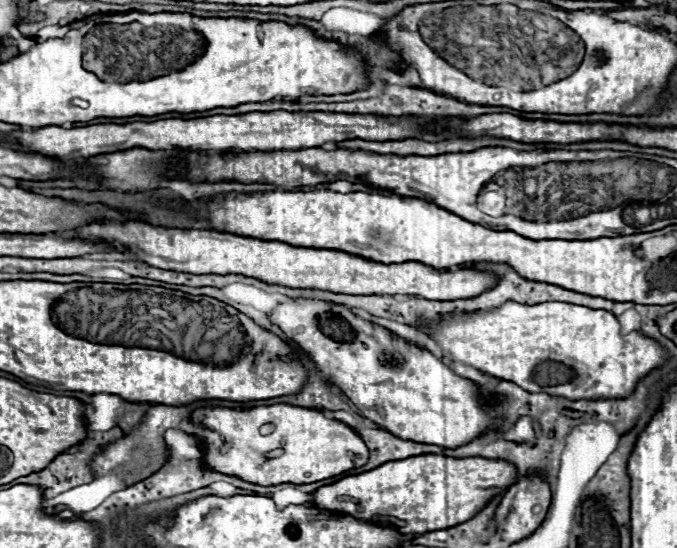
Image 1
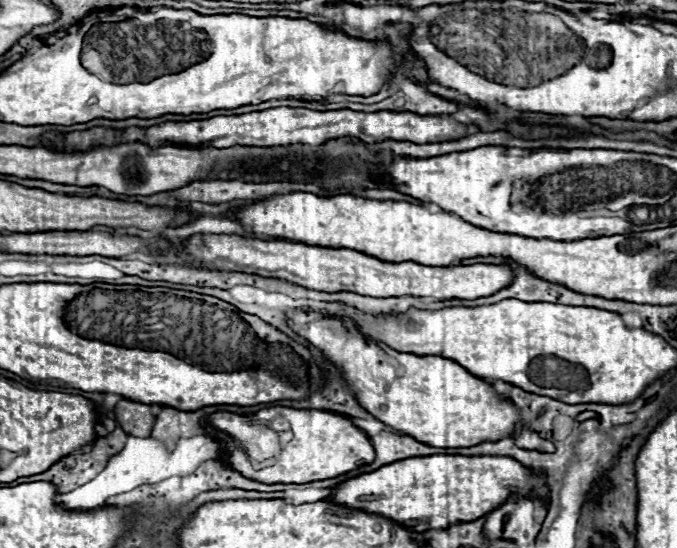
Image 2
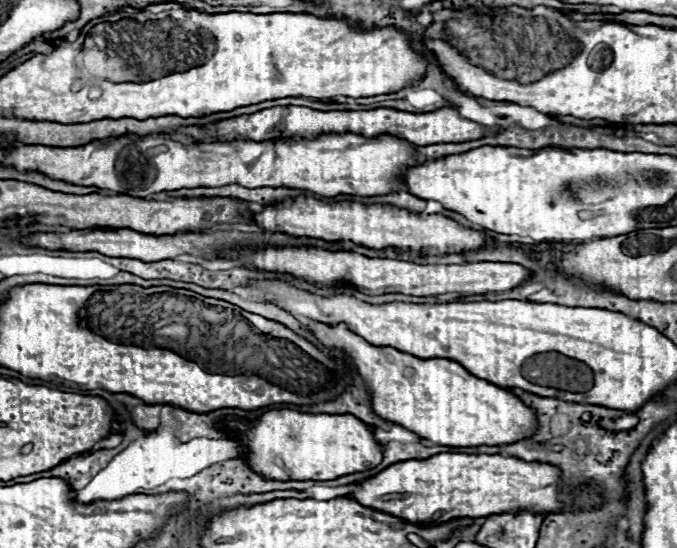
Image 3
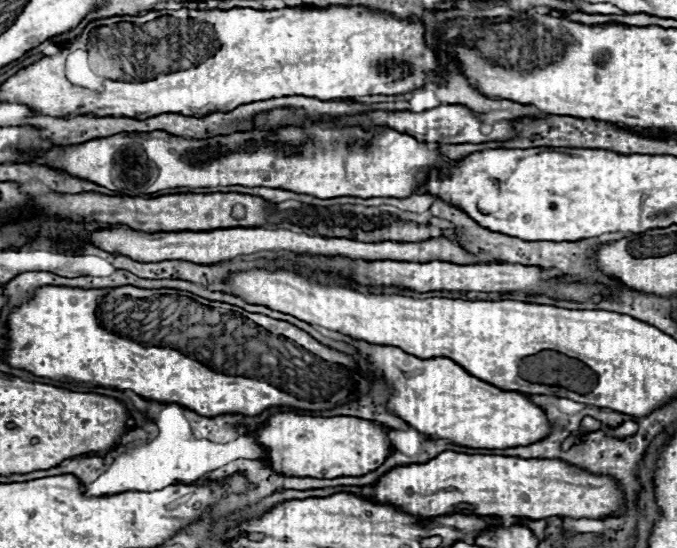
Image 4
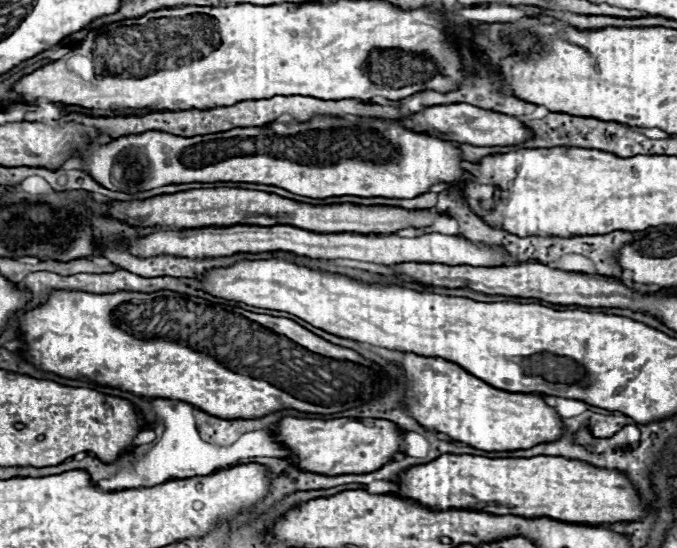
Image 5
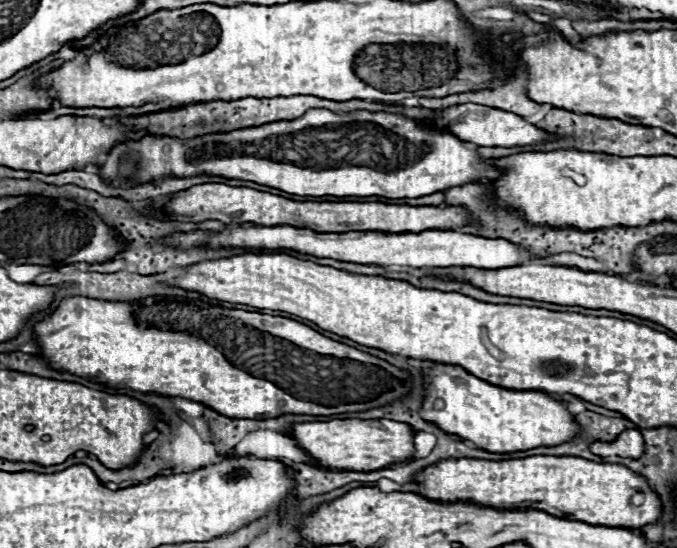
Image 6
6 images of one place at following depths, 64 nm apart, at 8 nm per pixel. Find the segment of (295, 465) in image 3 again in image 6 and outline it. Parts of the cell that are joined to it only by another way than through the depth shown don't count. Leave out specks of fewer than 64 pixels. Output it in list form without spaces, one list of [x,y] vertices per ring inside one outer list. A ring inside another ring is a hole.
[[[330,420],[330,422],[304,422],[292,426],[292,438],[302,446],[314,460],[318,460],[320,468],[326,470],[352,470],[352,472],[370,472],[380,470],[390,464],[402,464],[414,458],[414,434],[408,424],[394,420]]]

